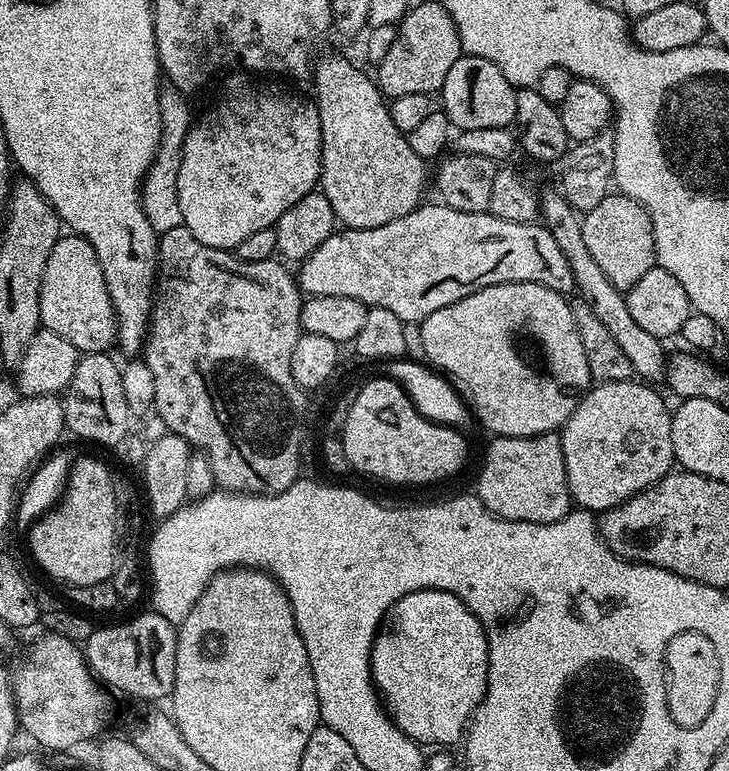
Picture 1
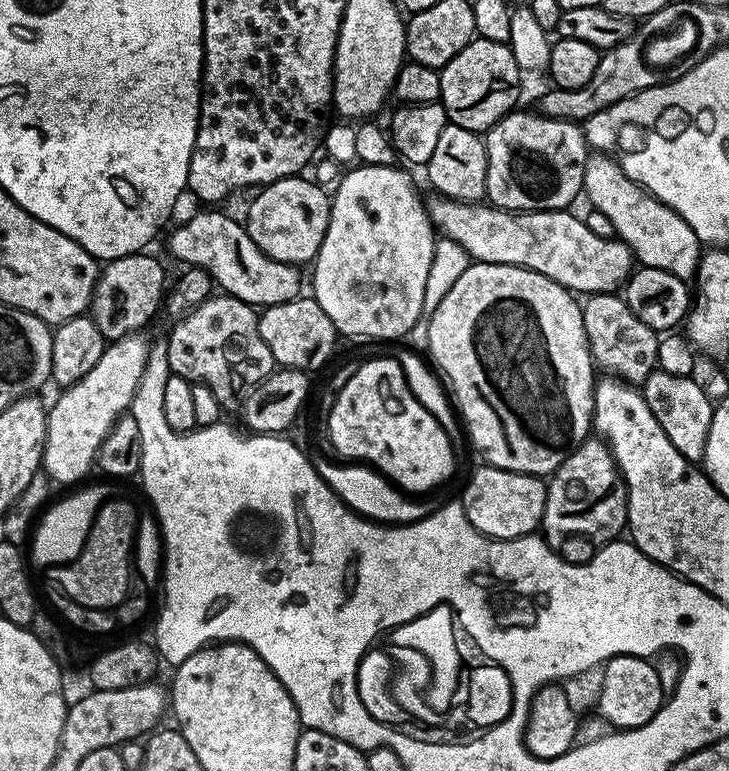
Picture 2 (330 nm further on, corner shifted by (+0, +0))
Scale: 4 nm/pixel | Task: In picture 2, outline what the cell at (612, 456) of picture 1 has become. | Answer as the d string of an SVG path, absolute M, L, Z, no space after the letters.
M589 438L576 447L547 481L548 497L543 527L556 536L585 536L603 546L617 539L628 523L628 486L620 476L607 444Z

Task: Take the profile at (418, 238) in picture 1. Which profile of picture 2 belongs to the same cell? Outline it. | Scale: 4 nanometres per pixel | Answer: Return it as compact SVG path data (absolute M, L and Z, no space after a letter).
M200 210L204 212L200 212L197 216L192 216L189 218L185 224L180 224L176 229L173 230L172 233L168 236L168 248L172 251L172 256L176 260L181 260L181 265L191 266L193 268L200 268L203 272L208 272L212 276L212 283L215 285L217 289L221 293L233 296L234 298L238 298L242 302L246 302L247 304L253 306L267 306L270 304L281 304L282 302L290 302L291 300L297 299L301 295L300 292L300 272L301 269L294 264L287 264L286 262L278 262L274 258L270 258L266 254L262 254L262 250L258 250L258 246L254 246L254 238L250 238L250 234L248 233L247 227L243 223L240 224L236 220L231 220L230 217L227 216L224 212L216 212L220 210Z

